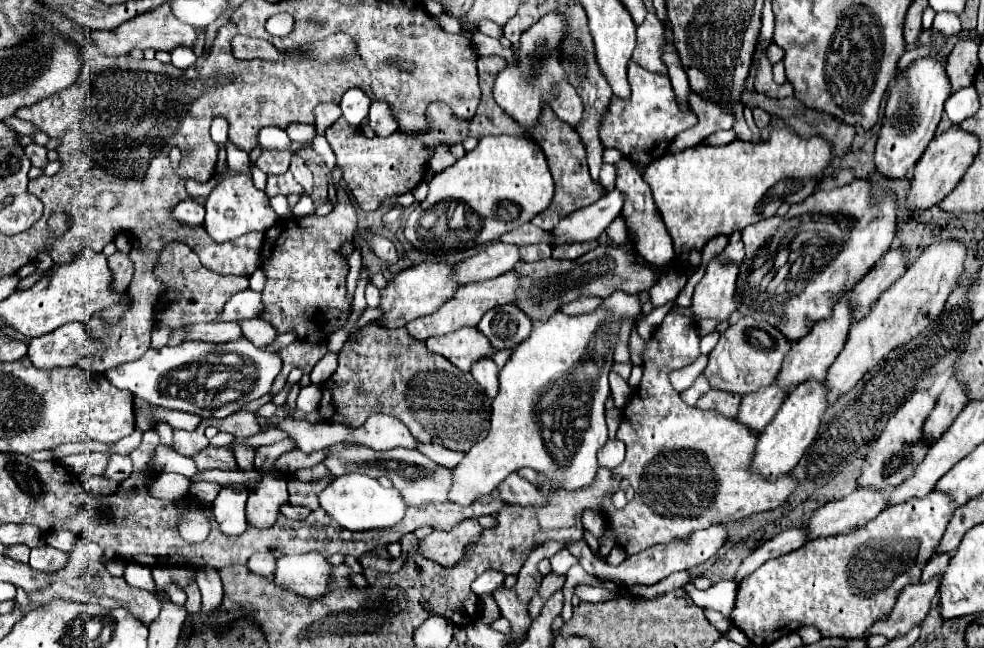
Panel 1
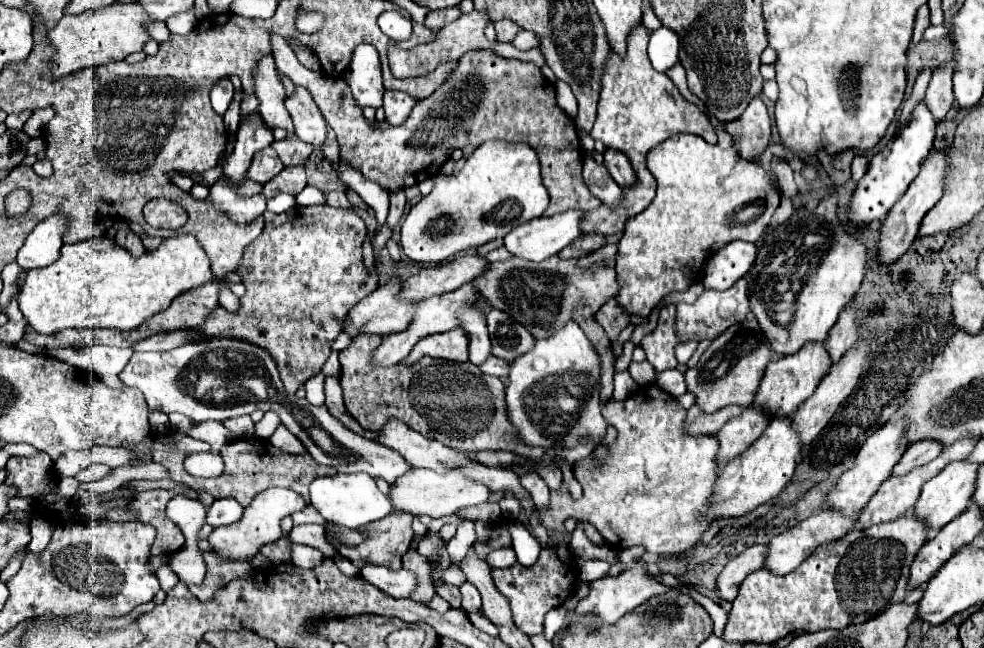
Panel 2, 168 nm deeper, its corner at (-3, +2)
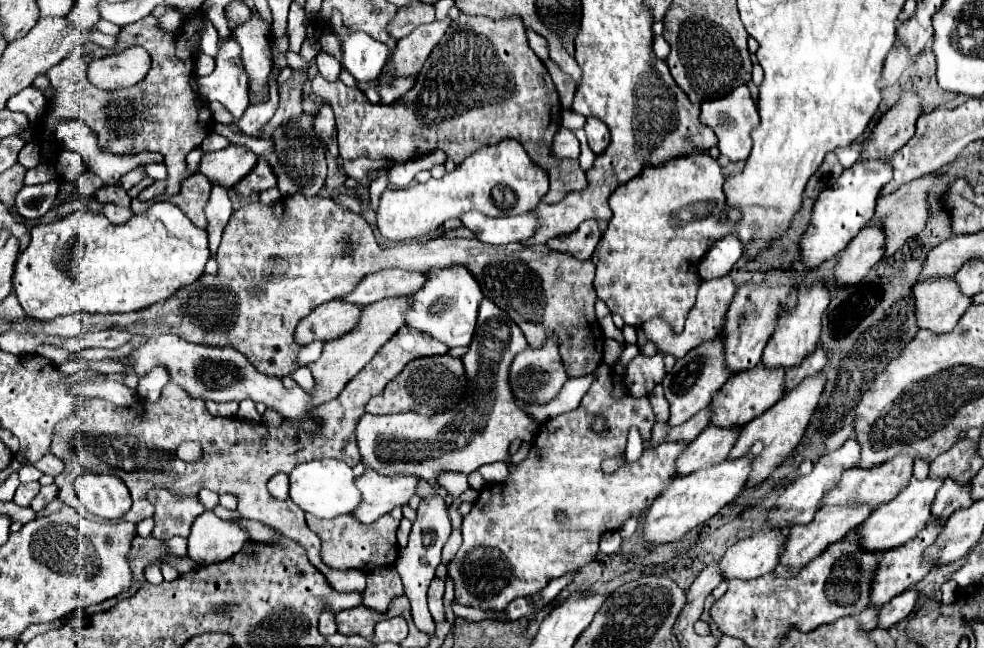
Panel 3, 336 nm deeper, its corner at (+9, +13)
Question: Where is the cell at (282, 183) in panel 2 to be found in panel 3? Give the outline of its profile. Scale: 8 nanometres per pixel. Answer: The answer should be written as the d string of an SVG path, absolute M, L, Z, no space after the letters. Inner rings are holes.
M260 157L256 167L242 181L238 181L232 189L238 195L248 197L248 195L254 195L254 193L262 193L262 191L266 191L266 189L270 189L274 185L276 185L276 177L274 177L270 165L266 163L266 159Z

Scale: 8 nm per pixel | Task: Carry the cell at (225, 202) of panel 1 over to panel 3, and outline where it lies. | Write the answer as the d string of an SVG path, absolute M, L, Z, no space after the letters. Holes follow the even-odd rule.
M234 35L228 39L218 39L218 53L216 53L216 69L206 75L192 75L190 85L196 83L196 91L206 101L222 103L236 119L248 107L248 77L246 69L242 69L238 43Z

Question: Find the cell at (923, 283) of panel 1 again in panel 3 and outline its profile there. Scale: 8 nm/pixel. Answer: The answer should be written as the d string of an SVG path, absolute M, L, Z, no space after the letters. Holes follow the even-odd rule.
M822 373L816 375L816 377L806 379L800 387L796 387L794 391L790 391L788 395L784 395L776 405L772 405L766 413L762 413L760 417L752 419L748 425L742 427L742 431L738 435L738 441L734 443L734 447L730 449L730 453L728 453L726 459L744 457L752 449L752 445L756 441L764 443L762 453L758 457L754 457L754 461L752 461L752 471L750 471L750 477L746 481L746 487L752 487L752 485L764 481L796 449L796 445L800 443L802 433L804 433L804 429L806 429L806 425L808 425L808 421L812 417L812 411L816 409L816 403L820 399L824 383L826 383L826 379L824 379Z

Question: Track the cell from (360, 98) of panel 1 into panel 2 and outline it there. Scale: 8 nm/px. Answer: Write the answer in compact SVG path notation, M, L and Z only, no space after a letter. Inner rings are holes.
M370 44L356 46L352 62L342 78L350 86L354 102L360 108L382 106L384 86L382 86L382 74L380 74L380 60L374 46Z

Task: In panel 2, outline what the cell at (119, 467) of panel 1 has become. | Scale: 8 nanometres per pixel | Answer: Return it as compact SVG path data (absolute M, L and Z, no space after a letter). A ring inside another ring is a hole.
M92 464L90 468L86 468L86 470L82 470L78 474L78 480L82 480L82 482L94 482L94 480L106 478L110 472L112 472L112 468L106 466L106 464Z

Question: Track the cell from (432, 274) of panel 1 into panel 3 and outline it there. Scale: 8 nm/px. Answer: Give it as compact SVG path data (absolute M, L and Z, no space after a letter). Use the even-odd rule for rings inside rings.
M342 299L328 301L326 305L320 305L298 323L294 339L298 341L298 345L308 345L314 339L320 341L338 339L358 323L358 315L360 315L358 305L350 305Z

